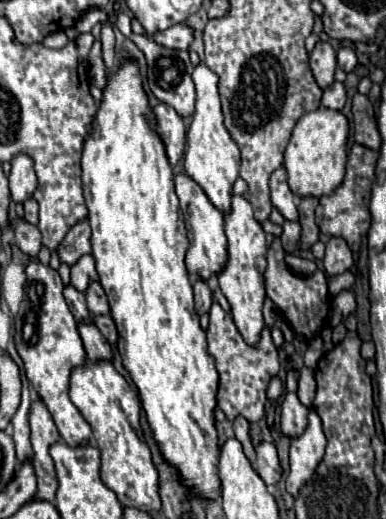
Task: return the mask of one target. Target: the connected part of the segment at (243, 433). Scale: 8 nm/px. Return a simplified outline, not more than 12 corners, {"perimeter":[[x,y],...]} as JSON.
{"perimeter":[[243,417],[233,421],[235,437],[241,441],[243,451],[255,463],[255,449],[249,437],[249,423]]}

